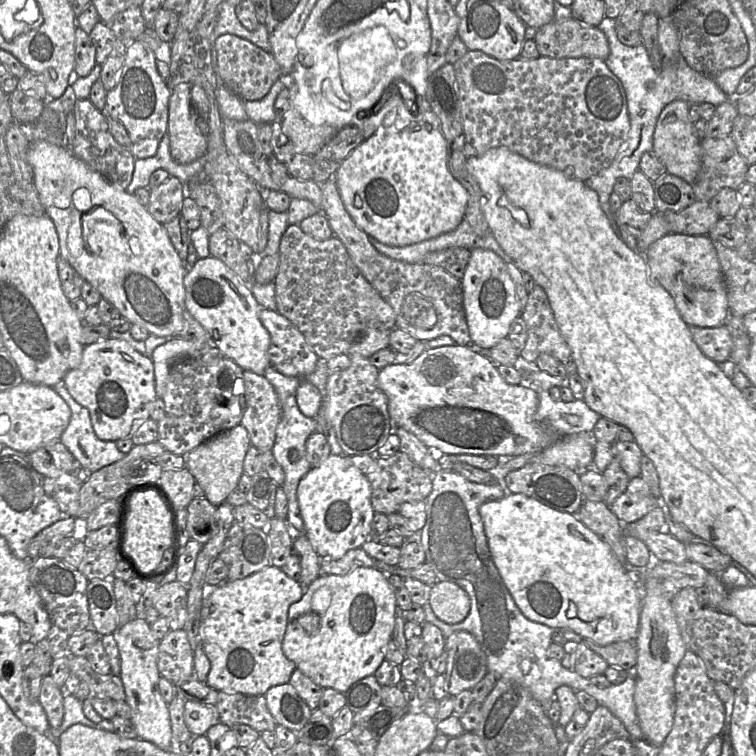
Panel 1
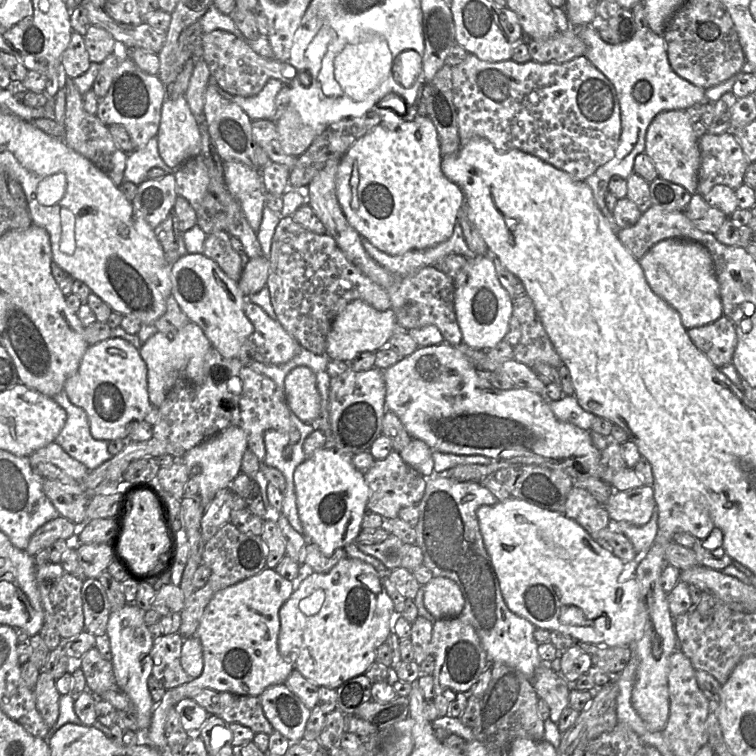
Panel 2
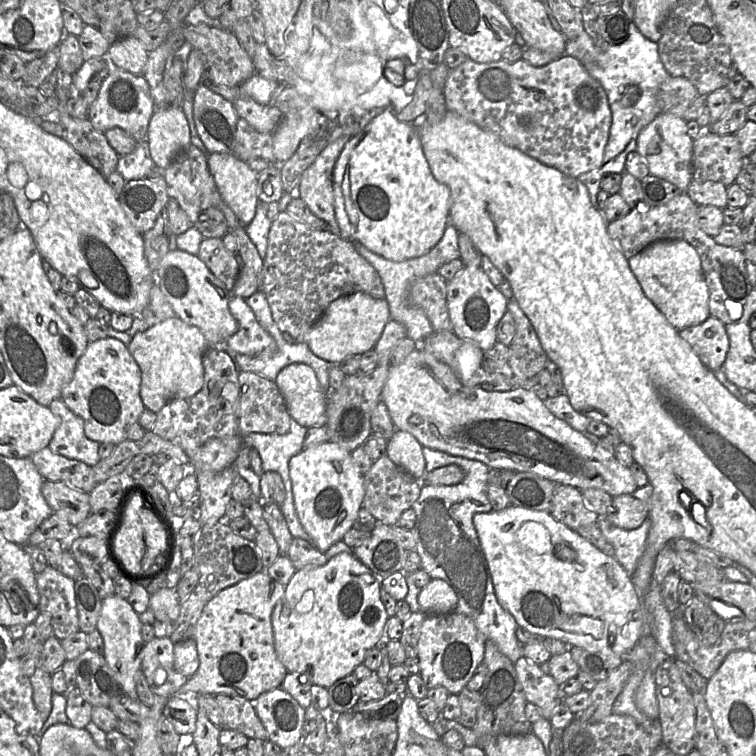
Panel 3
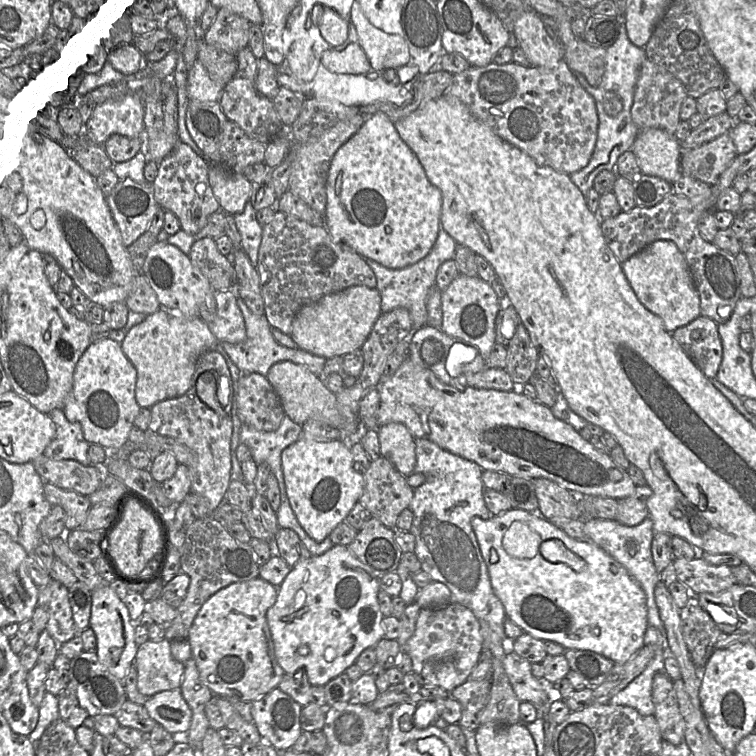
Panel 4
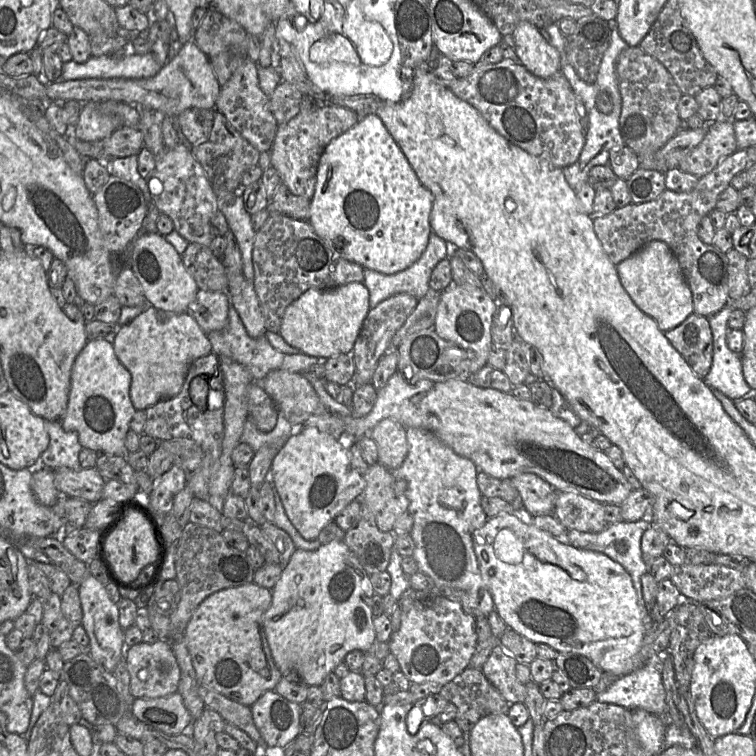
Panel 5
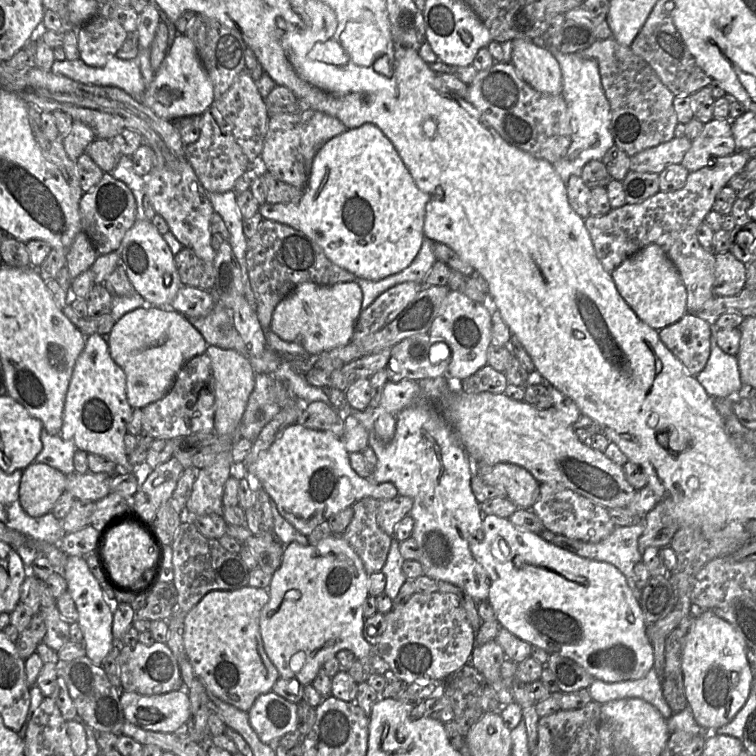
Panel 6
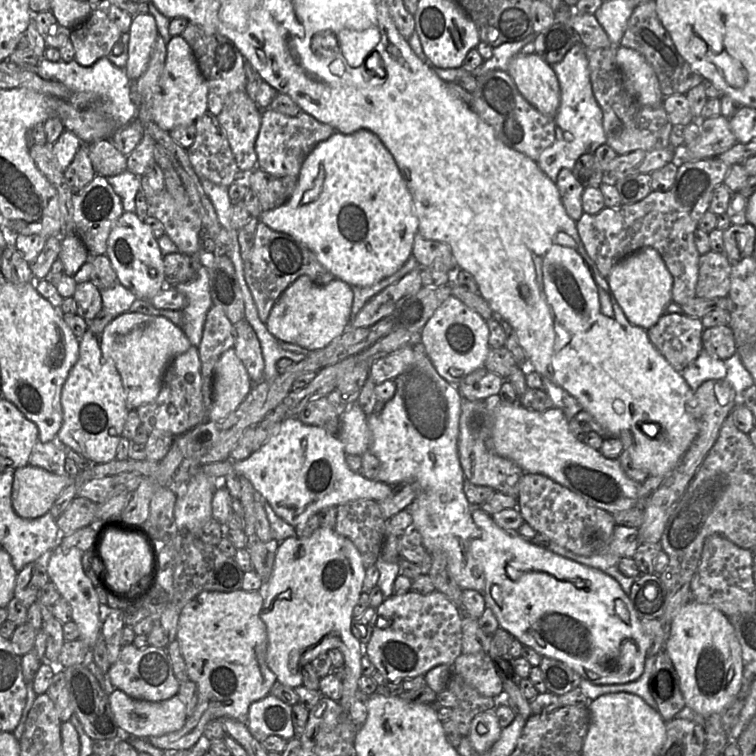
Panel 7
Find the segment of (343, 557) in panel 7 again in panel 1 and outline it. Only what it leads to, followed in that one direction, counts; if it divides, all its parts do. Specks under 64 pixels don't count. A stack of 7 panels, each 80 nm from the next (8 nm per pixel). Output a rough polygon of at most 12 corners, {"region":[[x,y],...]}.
{"region":[[320,575],[290,605],[285,656],[345,693],[385,660],[387,577]]}

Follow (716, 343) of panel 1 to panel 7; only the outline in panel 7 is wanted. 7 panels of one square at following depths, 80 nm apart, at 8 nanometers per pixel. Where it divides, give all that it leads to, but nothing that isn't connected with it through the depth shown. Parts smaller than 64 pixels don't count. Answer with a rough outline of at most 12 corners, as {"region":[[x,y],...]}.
{"region":[[671,305],[647,329],[679,372],[703,350],[701,319]]}

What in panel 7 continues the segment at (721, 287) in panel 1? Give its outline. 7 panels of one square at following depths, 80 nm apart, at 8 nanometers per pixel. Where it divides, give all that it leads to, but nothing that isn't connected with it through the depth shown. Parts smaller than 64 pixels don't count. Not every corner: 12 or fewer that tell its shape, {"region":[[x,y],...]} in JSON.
{"region":[[656,249],[629,254],[606,279],[631,324],[668,312],[673,277]]}

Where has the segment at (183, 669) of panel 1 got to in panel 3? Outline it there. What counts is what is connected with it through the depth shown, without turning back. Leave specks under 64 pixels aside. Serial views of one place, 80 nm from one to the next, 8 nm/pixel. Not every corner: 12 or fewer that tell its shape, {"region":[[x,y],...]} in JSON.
{"region":[[174,644],[143,645],[141,671],[156,696],[173,696],[189,679],[174,666]]}

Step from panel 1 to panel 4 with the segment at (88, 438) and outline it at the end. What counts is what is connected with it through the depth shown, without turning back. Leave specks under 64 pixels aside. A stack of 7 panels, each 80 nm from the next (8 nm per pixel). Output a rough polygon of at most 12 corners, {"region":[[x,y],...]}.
{"region":[[61,408],[48,415],[55,436],[43,455],[91,466],[90,443]]}

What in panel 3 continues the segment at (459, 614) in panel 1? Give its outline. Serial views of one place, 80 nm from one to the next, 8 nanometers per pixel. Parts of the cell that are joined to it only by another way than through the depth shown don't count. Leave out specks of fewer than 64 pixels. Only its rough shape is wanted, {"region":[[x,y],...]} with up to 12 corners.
{"region":[[431,579],[418,603],[424,614],[455,611],[458,597],[448,583]]}

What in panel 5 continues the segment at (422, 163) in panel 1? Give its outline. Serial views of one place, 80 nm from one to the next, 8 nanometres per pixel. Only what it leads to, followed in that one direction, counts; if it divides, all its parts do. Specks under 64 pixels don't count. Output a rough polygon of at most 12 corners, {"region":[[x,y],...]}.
{"region":[[370,113],[325,147],[307,221],[394,274],[432,233],[432,193]]}

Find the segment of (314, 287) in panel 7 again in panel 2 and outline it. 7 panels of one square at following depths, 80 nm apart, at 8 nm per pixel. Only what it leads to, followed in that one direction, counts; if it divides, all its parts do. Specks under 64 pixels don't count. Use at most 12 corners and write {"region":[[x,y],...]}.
{"region":[[354,300],[334,319],[325,355],[351,362],[396,331],[392,308]]}

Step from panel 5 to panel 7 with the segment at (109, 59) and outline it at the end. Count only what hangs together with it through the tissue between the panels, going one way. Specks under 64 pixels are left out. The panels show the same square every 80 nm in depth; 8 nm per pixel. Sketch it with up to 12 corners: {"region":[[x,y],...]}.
{"region":[[107,57],[37,63],[79,107],[100,107],[117,127],[135,120],[132,81]]}

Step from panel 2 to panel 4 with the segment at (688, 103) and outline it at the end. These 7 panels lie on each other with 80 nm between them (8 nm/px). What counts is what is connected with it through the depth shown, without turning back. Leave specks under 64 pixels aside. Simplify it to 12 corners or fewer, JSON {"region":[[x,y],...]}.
{"region":[[625,24],[592,86],[597,140],[584,168],[569,175],[584,196],[599,172],[615,171],[640,132],[631,107],[644,47]]}

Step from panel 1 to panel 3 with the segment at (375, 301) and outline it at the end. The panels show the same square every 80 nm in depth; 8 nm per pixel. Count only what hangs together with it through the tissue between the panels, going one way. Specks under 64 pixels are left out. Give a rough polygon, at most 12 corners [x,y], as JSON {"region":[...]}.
{"region":[[286,211],[259,274],[297,343],[337,298],[385,299],[354,242]]}

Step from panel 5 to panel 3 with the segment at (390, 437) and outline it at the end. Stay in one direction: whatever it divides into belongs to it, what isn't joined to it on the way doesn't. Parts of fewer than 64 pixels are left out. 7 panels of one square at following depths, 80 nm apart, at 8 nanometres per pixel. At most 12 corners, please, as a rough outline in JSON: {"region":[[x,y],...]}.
{"region":[[397,429],[386,455],[418,479],[425,473],[422,448],[413,435]]}

